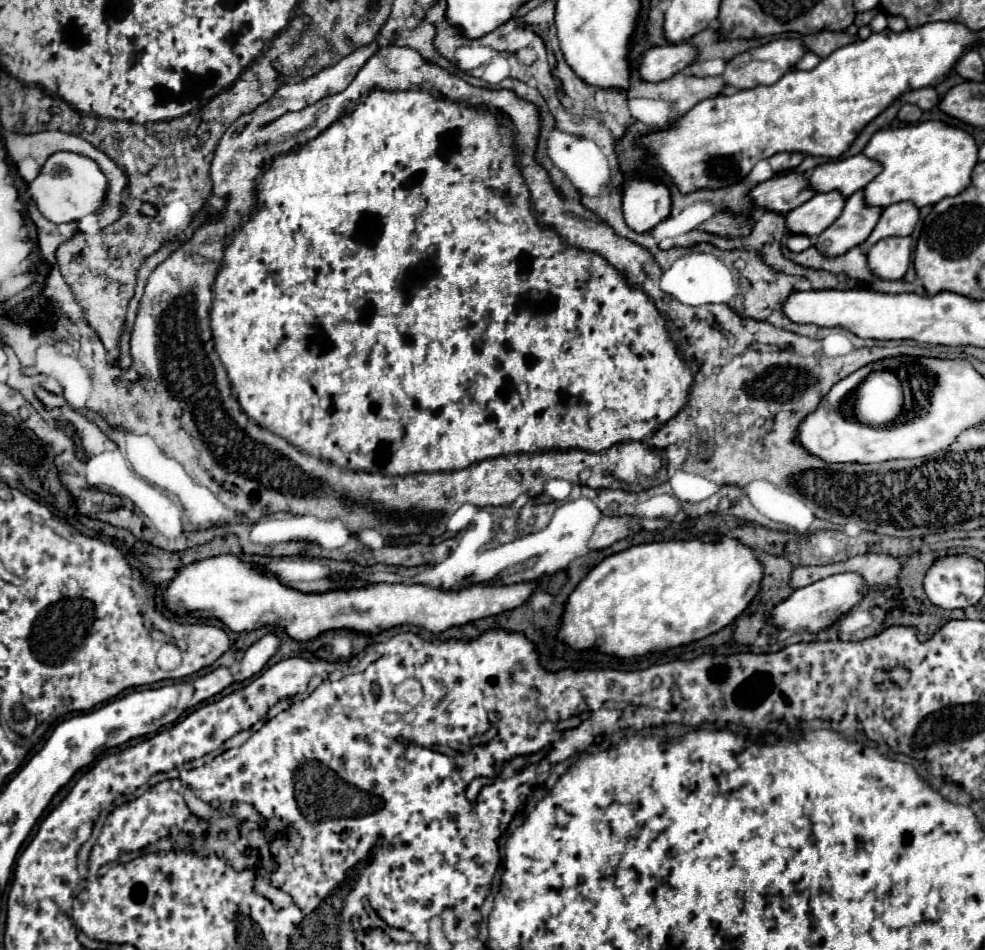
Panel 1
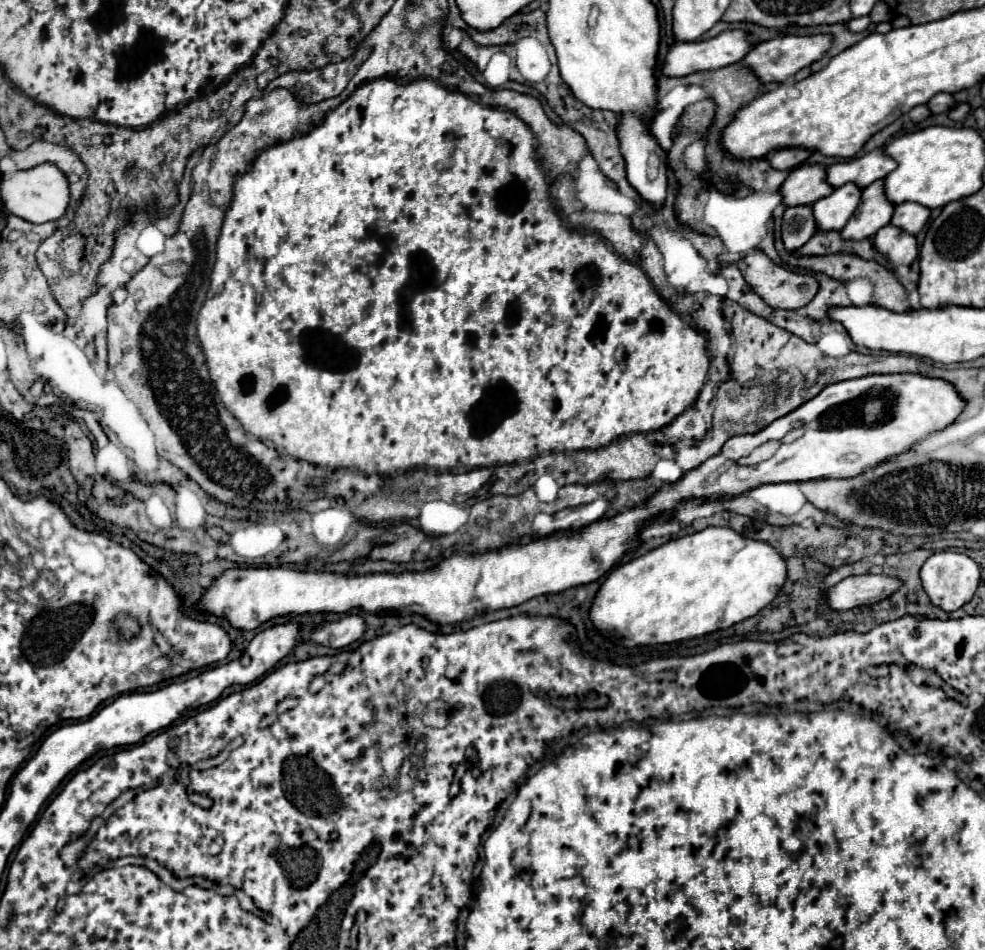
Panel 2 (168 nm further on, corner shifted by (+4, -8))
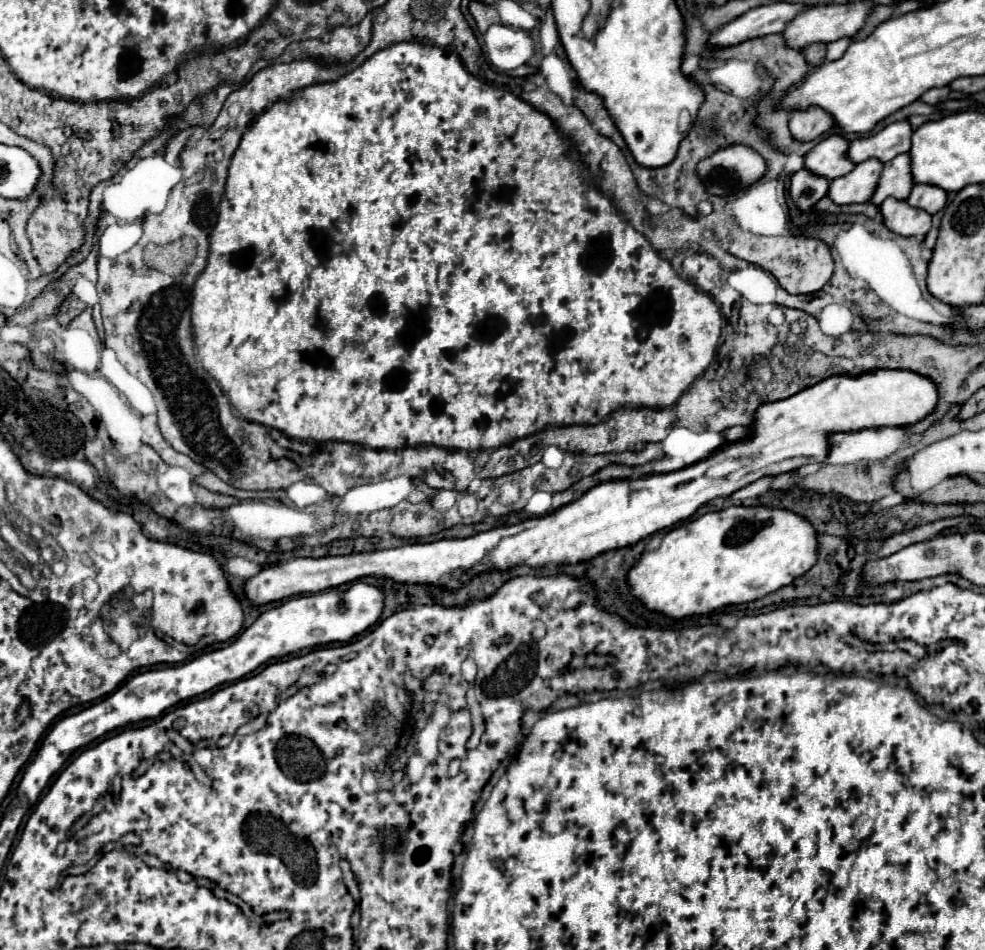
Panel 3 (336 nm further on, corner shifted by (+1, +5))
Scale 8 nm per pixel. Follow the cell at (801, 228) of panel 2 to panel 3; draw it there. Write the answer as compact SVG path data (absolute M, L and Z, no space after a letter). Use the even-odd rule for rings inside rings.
M803 168L797 174L793 174L791 186L789 186L789 196L801 212L809 212L823 196L827 196L827 188L829 188L827 178L815 176Z

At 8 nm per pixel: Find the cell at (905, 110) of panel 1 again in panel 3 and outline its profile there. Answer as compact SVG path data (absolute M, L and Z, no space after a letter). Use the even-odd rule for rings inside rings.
M943 86L943 88L931 88L927 90L919 100L925 102L925 104L939 104L939 102L945 102L947 96L949 96L949 86Z

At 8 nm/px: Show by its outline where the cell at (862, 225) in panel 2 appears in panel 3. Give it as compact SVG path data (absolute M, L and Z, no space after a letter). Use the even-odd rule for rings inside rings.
M899 154L893 158L893 162L887 162L881 170L877 190L873 192L869 204L881 206L885 198L897 198L897 200L907 200L909 192L913 188L911 180L911 170L909 170L909 154Z

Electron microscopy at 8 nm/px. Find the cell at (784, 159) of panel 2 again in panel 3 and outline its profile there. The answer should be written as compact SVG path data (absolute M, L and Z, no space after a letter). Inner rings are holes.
M809 108L809 110L799 110L793 112L789 118L789 130L791 136L797 142L811 142L817 136L821 136L823 132L827 132L831 128L833 120L827 112L823 112L821 108Z

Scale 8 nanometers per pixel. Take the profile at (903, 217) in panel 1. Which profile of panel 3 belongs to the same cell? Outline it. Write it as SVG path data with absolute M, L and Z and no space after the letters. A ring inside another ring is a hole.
M917 184L917 186L913 186L907 202L913 208L921 208L921 210L925 210L929 214L935 214L935 212L939 212L945 206L947 192L941 190L941 188L937 188L937 186Z

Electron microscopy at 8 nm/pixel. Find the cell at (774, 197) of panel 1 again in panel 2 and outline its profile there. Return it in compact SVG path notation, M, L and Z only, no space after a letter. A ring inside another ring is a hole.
M820 163L796 167L780 187L784 205L812 205L814 201L828 197L834 187L826 181L826 167Z

